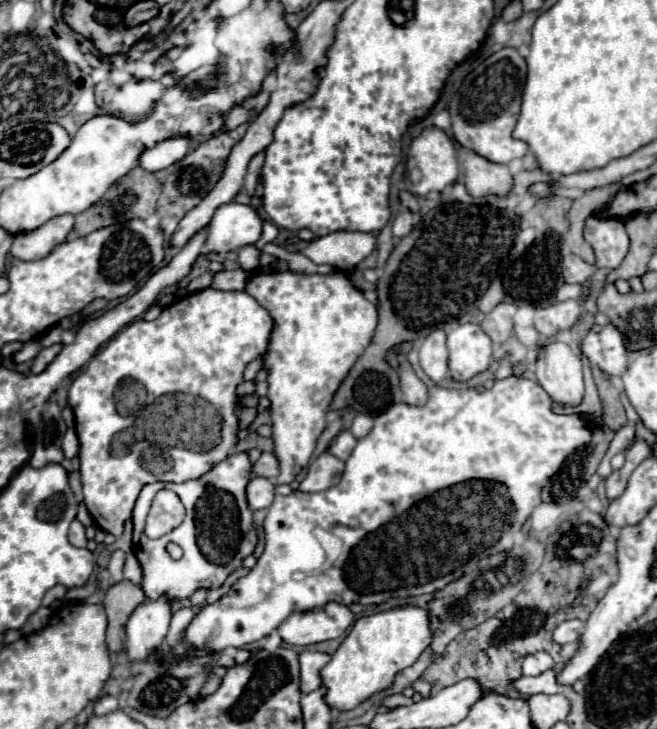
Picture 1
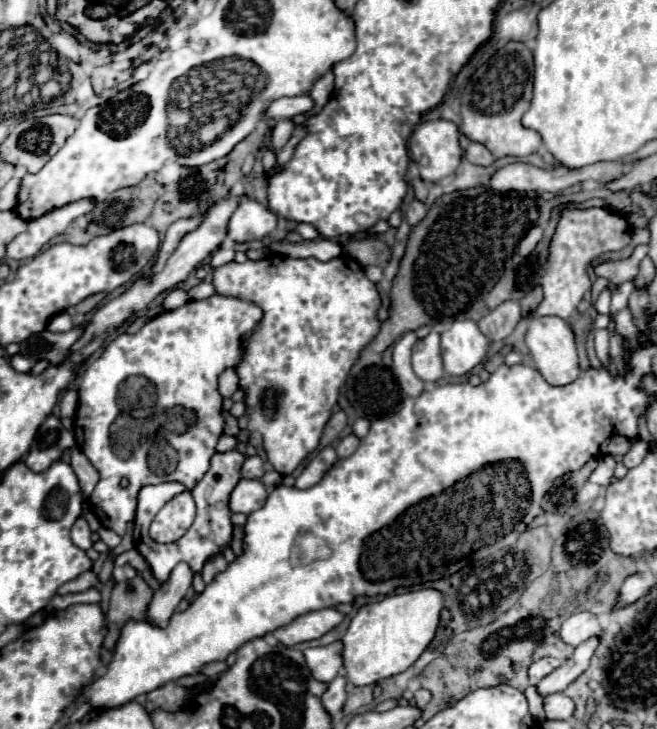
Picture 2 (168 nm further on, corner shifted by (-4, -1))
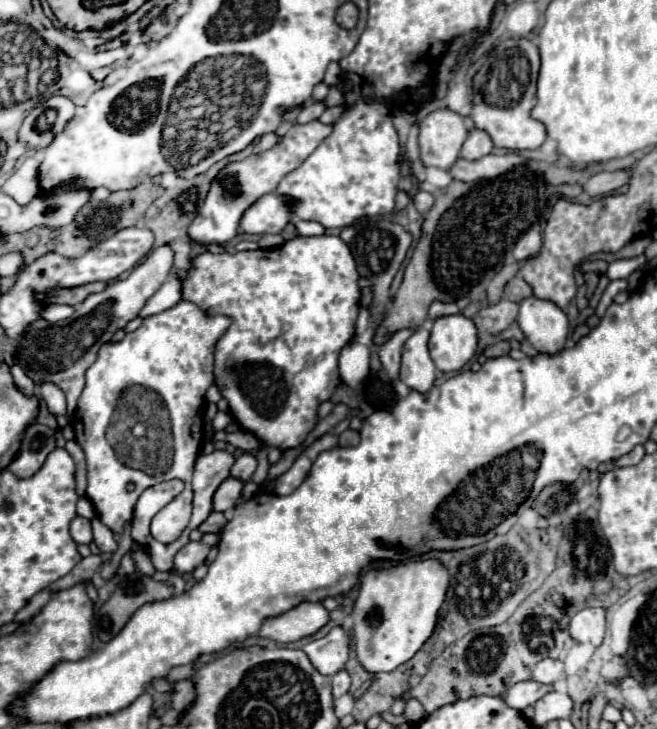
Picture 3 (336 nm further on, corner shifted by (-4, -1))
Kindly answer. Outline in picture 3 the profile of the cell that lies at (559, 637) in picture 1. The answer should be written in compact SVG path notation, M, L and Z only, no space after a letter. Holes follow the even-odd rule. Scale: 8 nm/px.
M583 609L569 621L569 635L579 643L599 647L605 637L605 609Z

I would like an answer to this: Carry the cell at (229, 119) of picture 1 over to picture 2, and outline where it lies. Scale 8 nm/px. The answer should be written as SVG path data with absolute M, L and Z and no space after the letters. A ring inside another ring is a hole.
M301 95L301 97L283 97L271 103L271 107L267 109L267 117L279 121L279 119L291 119L297 115L305 115L315 107L313 99L309 95Z

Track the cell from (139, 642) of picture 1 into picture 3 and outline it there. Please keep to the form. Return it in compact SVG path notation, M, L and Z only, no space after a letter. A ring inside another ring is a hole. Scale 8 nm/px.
M205 535L201 543L189 543L185 545L173 561L173 575L187 575L193 573L193 569L197 565L201 565L211 549L211 545L215 545L219 541L219 535Z

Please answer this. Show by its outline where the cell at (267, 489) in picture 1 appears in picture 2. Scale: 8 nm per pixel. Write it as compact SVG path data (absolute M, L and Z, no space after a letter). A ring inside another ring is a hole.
M241 479L229 495L229 509L231 513L251 513L265 503L267 495L269 491L261 481Z

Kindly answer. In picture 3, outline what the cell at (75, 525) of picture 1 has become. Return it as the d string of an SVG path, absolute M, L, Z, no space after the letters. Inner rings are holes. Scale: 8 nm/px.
M75 517L71 521L71 537L75 539L75 543L83 543L89 545L93 541L93 533L91 533L91 521L85 517Z

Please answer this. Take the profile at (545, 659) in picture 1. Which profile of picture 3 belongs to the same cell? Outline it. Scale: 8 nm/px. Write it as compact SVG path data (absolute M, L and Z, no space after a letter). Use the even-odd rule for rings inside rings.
M543 659L535 665L533 669L533 679L535 681L541 681L541 683L547 683L547 685L553 685L557 683L561 677L563 677L563 663L561 661L555 661L555 659Z

